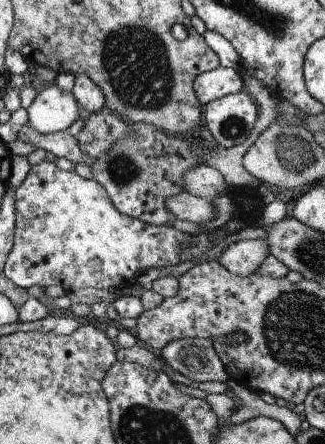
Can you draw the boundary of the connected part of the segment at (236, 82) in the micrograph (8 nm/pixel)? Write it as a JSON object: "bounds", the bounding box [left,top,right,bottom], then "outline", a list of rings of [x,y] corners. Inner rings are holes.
{"bounds":[192,66,245,104],"outline":[[[222,66],[196,75],[192,81],[192,91],[198,103],[207,104],[228,94],[245,90],[241,75],[237,70]]]}

